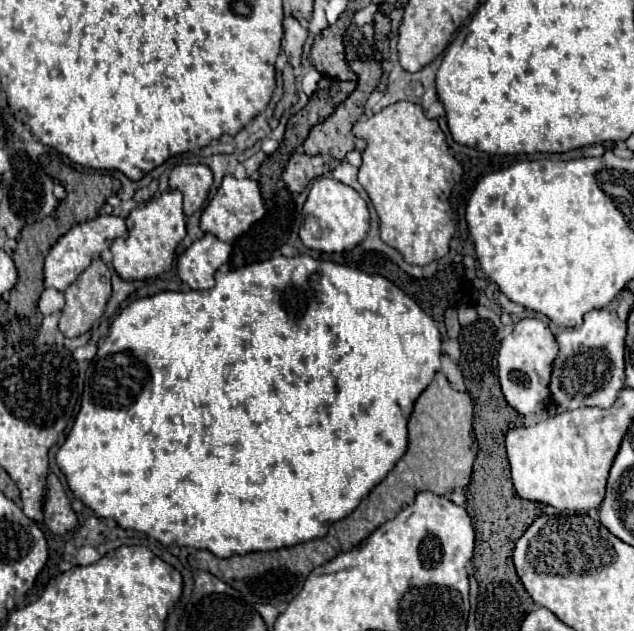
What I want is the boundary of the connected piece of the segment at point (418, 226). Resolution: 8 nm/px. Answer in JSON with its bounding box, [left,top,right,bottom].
[353,101,461,265]

